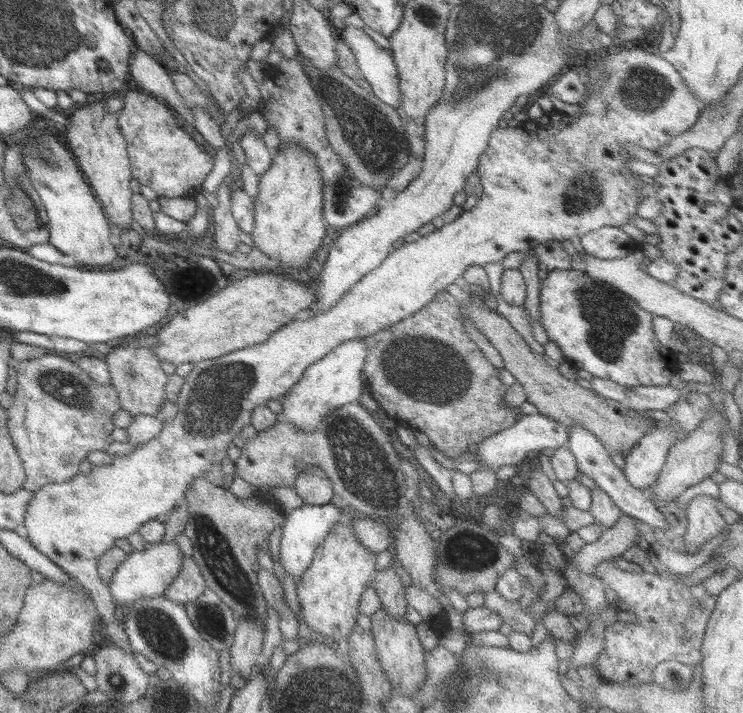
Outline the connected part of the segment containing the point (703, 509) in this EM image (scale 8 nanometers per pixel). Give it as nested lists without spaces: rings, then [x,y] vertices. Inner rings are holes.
[[[695,497],[684,509],[687,526],[683,545],[685,554],[693,555],[703,544],[721,533],[726,524],[717,512],[715,498]]]

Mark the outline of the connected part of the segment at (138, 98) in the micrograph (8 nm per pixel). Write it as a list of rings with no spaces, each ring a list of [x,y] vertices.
[[[126,91],[122,99],[123,107],[115,113],[116,123],[126,142],[127,160],[133,180],[151,188],[157,197],[187,200],[195,197],[201,190],[202,181],[211,171],[213,158],[203,150],[203,146],[193,141],[193,138],[183,131],[184,128],[173,118],[173,112],[159,104],[155,97],[136,91]]]

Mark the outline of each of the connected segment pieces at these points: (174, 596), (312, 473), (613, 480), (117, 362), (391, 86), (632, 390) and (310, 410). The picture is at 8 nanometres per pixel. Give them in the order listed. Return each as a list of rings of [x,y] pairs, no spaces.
[[[183,556],[177,577],[172,579],[171,585],[167,586],[161,595],[170,601],[184,605],[199,598],[204,588],[204,581],[197,565],[191,558]]]
[[[306,468],[295,477],[295,495],[309,506],[320,506],[334,499],[329,479],[318,468]]]
[[[572,426],[568,432],[563,448],[566,448],[574,458],[578,472],[590,478],[597,489],[609,496],[617,509],[626,517],[633,518],[636,522],[647,524],[653,531],[663,531],[667,527],[665,518],[657,512],[657,508],[641,490],[631,486],[620,470],[610,458],[608,448],[603,446],[590,432],[578,426]]]
[[[125,344],[125,346],[111,350],[105,362],[110,385],[118,398],[119,408],[133,417],[138,414],[155,417],[162,402],[166,400],[164,386],[168,376],[159,367],[160,360],[155,356],[151,347],[135,347],[133,344]]]
[[[344,22],[335,25],[335,33],[355,56],[361,78],[369,84],[370,94],[389,107],[399,106],[398,73],[390,51],[380,48],[363,30],[346,26]]]
[[[671,385],[663,386],[636,386],[628,387],[625,393],[623,404],[635,412],[646,410],[665,410],[671,406],[681,395],[690,393],[688,387],[675,390]]]
[[[354,338],[336,344],[325,356],[318,358],[313,364],[305,367],[301,378],[279,398],[283,410],[277,414],[278,422],[285,421],[302,431],[312,431],[323,417],[331,410],[339,408],[344,404],[357,402],[365,380],[361,379],[361,371],[366,357],[366,346],[364,339]]]

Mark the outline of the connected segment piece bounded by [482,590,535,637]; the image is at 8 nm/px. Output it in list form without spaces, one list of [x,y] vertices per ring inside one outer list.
[[[494,590],[484,593],[483,607],[501,617],[511,631],[530,637],[535,628],[535,621],[528,615],[528,609],[522,608],[518,601],[509,602],[501,598]]]

